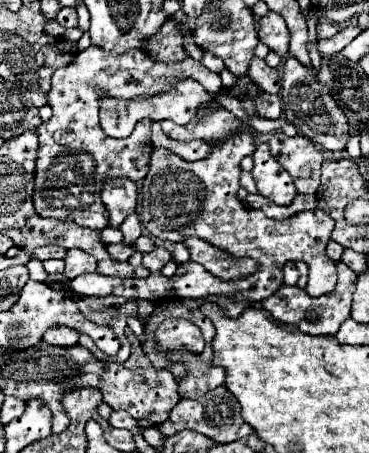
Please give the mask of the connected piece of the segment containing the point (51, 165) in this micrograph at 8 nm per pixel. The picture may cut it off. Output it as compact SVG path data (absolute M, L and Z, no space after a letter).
M89 46L87 50L77 52L75 60L53 72L51 76L51 90L49 90L49 106L53 108L53 116L43 122L37 128L39 134L39 150L37 150L37 168L35 168L35 194L33 194L33 206L35 212L41 218L55 218L55 220L73 220L79 226L91 228L91 230L103 230L109 222L109 212L101 202L101 188L109 178L129 178L133 182L139 182L145 178L149 171L151 150L151 120L141 120L141 126L135 126L131 136L123 140L113 140L111 136L105 136L101 124L99 124L99 106L97 98L101 94L117 96L117 98L133 98L139 94L157 94L169 90L171 82L175 78L189 76L197 80L207 92L217 94L223 84L219 74L209 72L203 64L193 62L191 58L183 60L181 64L161 64L153 62L143 50L137 52L125 52L123 56L109 56L109 52L101 52L97 46Z

